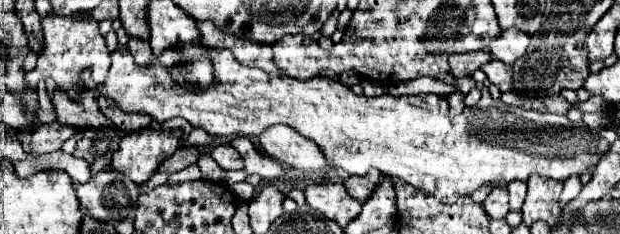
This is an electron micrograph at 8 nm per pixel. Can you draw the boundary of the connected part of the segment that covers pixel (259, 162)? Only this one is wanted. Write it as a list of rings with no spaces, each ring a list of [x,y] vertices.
[[[247,137],[233,139],[233,145],[241,153],[247,173],[257,173],[263,179],[277,179],[277,177],[281,177],[285,173],[285,169],[277,161],[269,159],[267,155],[261,155]]]

